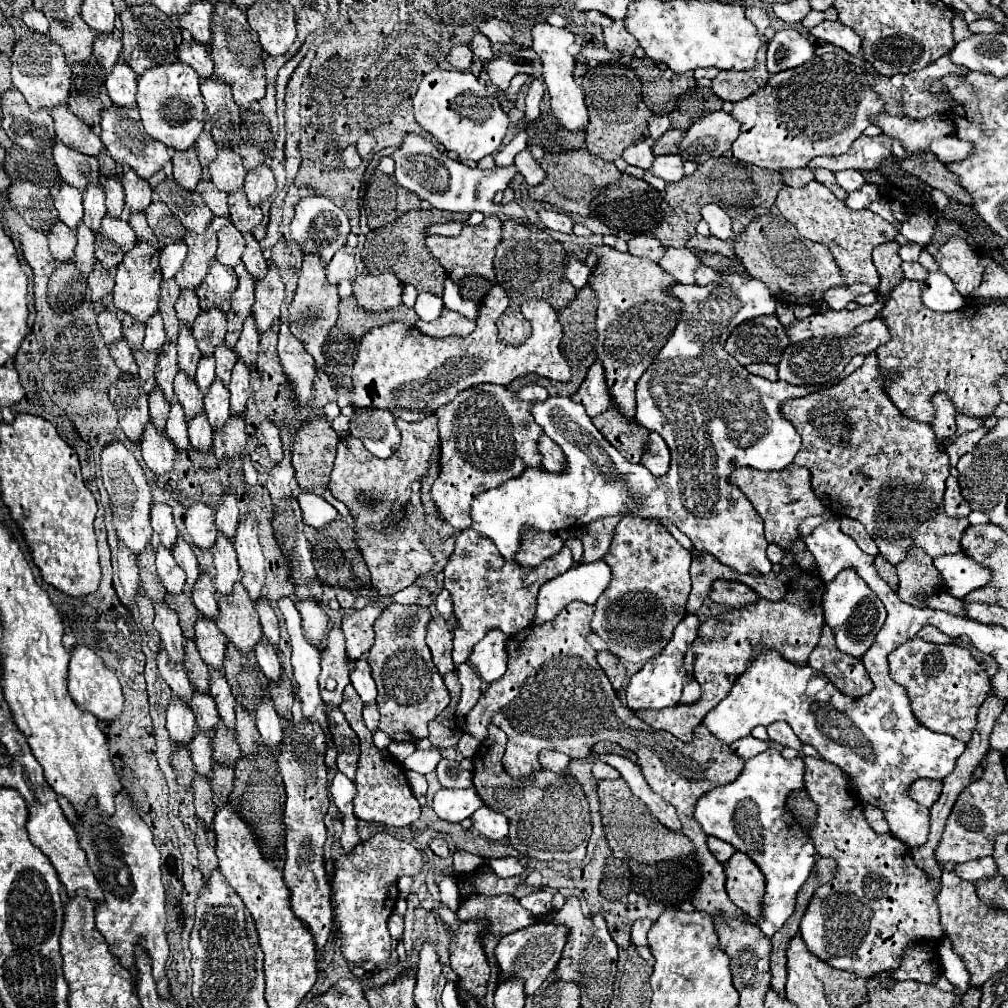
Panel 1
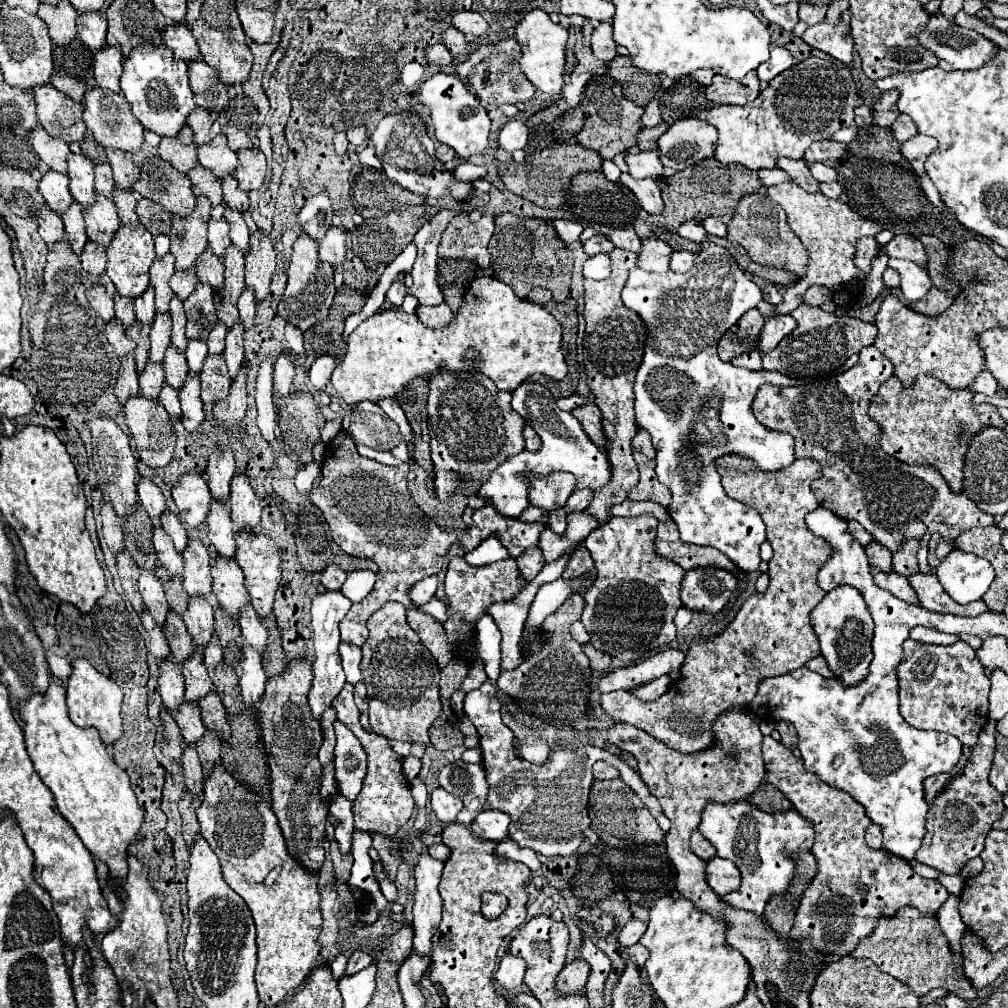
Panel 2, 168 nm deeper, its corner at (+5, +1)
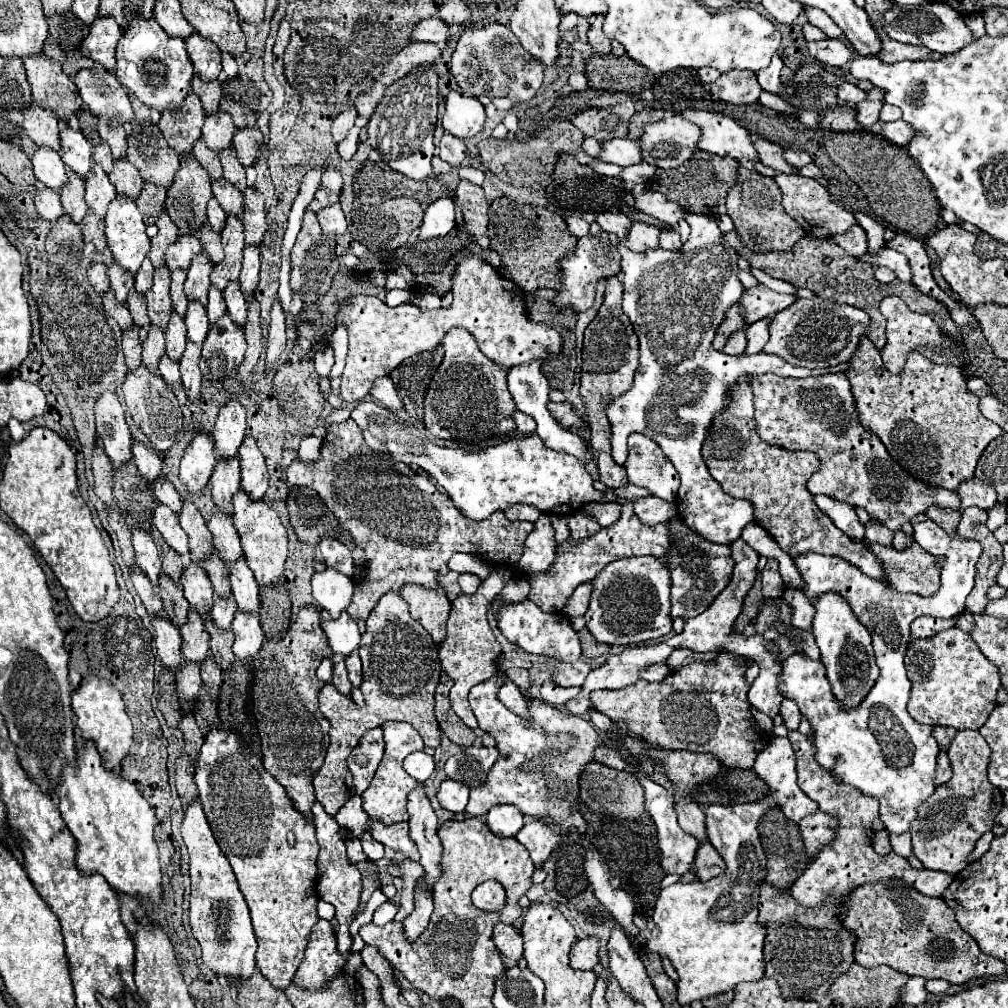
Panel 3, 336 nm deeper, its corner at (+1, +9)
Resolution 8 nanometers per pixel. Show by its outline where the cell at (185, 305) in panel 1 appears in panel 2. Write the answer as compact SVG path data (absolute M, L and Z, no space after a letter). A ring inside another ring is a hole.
M190 269L188 273L174 273L174 277L170 279L170 287L172 287L172 293L180 299L180 301L186 301L190 297L190 293L194 291L198 279L194 277L194 271Z

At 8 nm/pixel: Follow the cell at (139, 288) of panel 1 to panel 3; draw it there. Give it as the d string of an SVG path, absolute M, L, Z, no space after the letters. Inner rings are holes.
M118 195L110 205L104 217L106 237L112 249L114 259L128 271L136 273L148 255L150 239L146 237L142 213L130 197Z

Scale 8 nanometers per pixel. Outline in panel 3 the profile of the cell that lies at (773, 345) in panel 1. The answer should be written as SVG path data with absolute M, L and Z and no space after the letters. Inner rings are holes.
M734 303L734 305L730 305L730 309L726 309L726 317L720 323L720 327L716 329L716 337L712 341L712 347L716 351L722 351L726 337L730 337L730 333L740 331L740 329L742 329L742 317L738 317L738 305Z

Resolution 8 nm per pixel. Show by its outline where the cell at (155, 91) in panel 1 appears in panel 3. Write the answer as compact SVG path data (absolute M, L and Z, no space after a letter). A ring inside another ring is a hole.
M136 17L126 25L122 39L116 47L116 61L118 81L148 107L154 107L158 111L178 107L190 91L194 67L186 53L184 39L166 35L166 31L156 23L156 19Z

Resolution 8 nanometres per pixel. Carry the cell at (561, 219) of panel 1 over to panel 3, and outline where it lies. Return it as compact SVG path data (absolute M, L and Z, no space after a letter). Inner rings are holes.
M576 215L568 217L568 219L566 219L566 223L568 223L570 233L572 233L572 235L576 235L576 237L584 237L584 235L588 235L588 231L590 231L590 225L588 225L584 219L576 217Z

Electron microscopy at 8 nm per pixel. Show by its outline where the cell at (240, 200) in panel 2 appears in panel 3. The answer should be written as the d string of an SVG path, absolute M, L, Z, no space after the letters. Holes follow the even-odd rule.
M234 147L222 149L220 161L222 161L222 169L224 169L224 179L230 181L240 191L244 191L246 189L246 175L244 175L244 167L240 165L240 161L236 157Z

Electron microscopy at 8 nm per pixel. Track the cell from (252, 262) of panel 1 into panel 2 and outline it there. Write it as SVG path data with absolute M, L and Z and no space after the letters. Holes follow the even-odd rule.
M226 209L226 211L224 211L224 217L226 217L228 223L230 223L232 243L246 255L246 253L250 251L250 243L248 243L250 231L248 231L248 227L246 227L242 215L240 215L240 213L234 213L234 209Z

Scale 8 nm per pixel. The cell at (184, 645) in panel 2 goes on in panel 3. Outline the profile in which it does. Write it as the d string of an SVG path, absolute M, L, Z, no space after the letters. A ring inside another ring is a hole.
M160 575L158 589L164 603L164 613L170 617L170 621L174 621L174 625L182 625L188 613L188 601L182 593L182 587L176 585L168 575Z

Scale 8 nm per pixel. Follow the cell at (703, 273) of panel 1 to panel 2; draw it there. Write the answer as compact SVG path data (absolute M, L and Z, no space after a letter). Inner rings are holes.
M674 251L672 253L672 261L670 261L670 269L676 273L688 273L692 271L696 265L696 259L690 251Z

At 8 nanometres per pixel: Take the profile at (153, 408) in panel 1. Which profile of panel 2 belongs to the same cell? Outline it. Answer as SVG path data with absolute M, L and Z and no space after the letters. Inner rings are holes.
M148 361L146 369L140 373L140 395L152 403L158 403L158 395L164 385L164 369L162 365L154 365Z

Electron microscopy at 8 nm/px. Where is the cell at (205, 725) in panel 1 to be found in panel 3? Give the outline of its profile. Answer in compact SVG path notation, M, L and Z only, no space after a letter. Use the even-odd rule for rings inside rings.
M190 609L188 623L180 625L182 635L182 657L186 661L202 663L202 659L208 657L208 633L204 629L204 619Z

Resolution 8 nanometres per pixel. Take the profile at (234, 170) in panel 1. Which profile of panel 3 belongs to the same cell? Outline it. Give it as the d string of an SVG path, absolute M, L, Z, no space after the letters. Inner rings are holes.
M218 111L214 115L208 115L204 119L204 125L202 125L202 139L206 141L206 145L220 153L222 149L226 147L232 147L232 135L234 135L236 127L234 127L234 121L228 113L224 111Z

